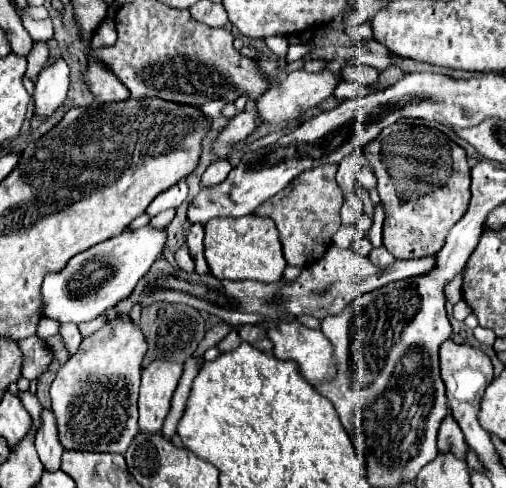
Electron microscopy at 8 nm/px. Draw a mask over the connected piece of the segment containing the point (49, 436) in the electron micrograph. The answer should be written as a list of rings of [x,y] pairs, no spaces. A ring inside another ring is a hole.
[[[42,410],[42,428],[36,434],[36,450],[46,472],[56,472],[62,460],[62,444],[58,444],[58,432],[54,432],[54,414]]]

